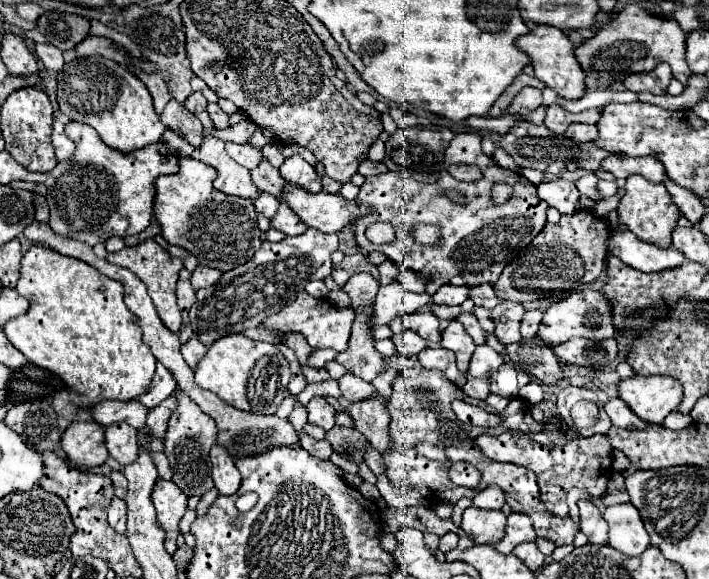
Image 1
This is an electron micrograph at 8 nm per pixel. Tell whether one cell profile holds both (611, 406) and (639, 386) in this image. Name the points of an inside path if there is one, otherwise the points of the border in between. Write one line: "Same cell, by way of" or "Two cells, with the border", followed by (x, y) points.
Two cells, with the border (619, 397), (622, 401), (625, 401), (629, 405), (629, 408), (639, 418), (646, 420), (650, 424)

